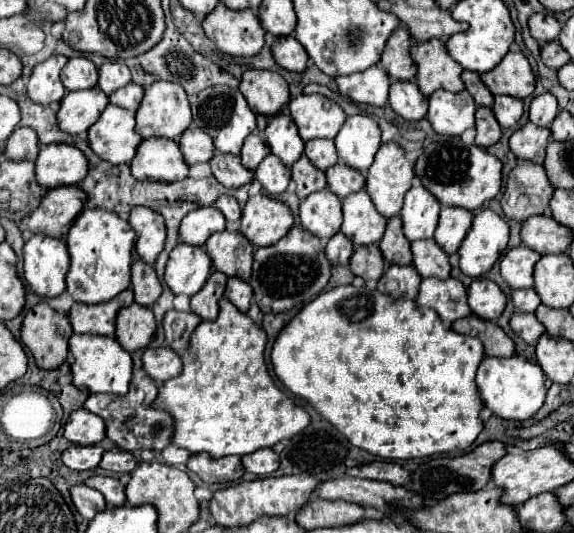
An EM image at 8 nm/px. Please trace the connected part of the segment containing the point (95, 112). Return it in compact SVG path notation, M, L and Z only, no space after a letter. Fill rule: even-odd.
M98 86L88 90L68 92L62 98L60 110L56 114L58 126L62 132L82 134L98 120L98 116L106 106L108 106L108 96Z

